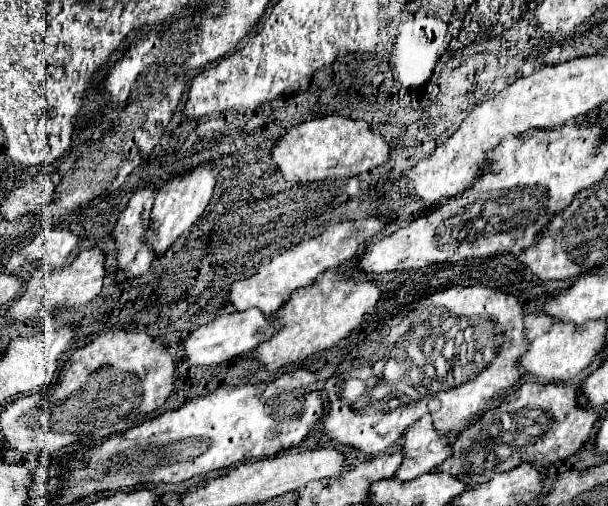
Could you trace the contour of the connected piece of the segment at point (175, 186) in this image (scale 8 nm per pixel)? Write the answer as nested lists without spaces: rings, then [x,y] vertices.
[[[204,162],[204,164],[198,164],[194,172],[188,172],[182,178],[170,180],[158,192],[152,208],[152,216],[150,216],[150,228],[144,234],[144,242],[154,250],[156,258],[160,258],[184,232],[188,232],[198,222],[198,218],[202,216],[202,212],[210,202],[214,184],[216,184],[216,176],[212,172],[212,166]]]

